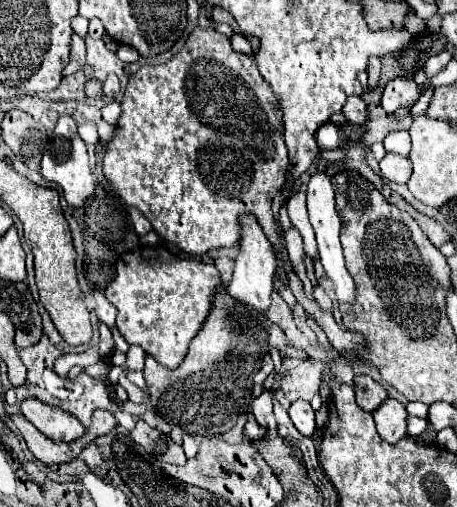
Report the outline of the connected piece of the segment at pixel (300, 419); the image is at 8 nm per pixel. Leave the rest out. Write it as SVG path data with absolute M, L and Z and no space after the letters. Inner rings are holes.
M296 400L290 408L288 408L288 414L296 426L296 430L302 434L302 436L312 436L314 428L316 428L316 422L314 422L314 410L310 406L310 402L306 400Z

